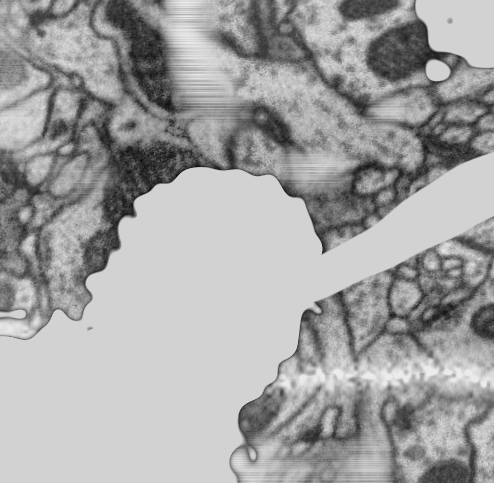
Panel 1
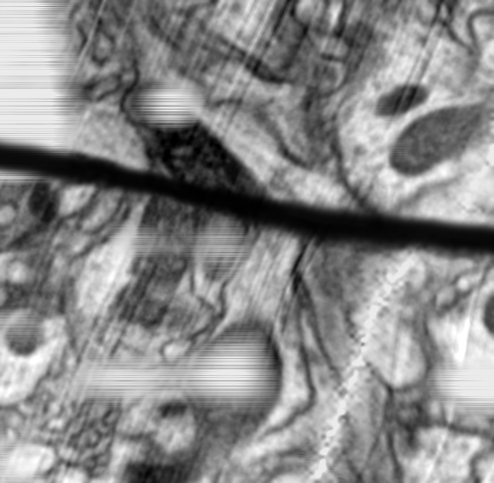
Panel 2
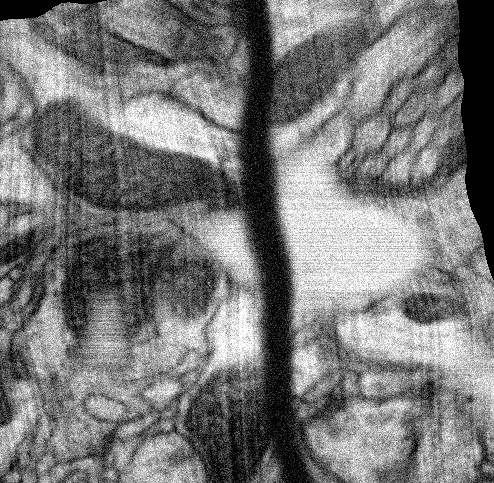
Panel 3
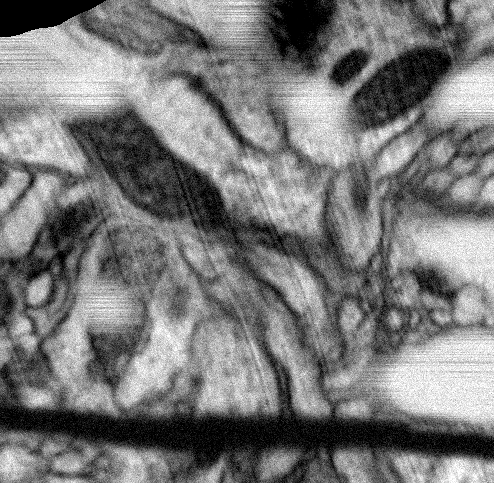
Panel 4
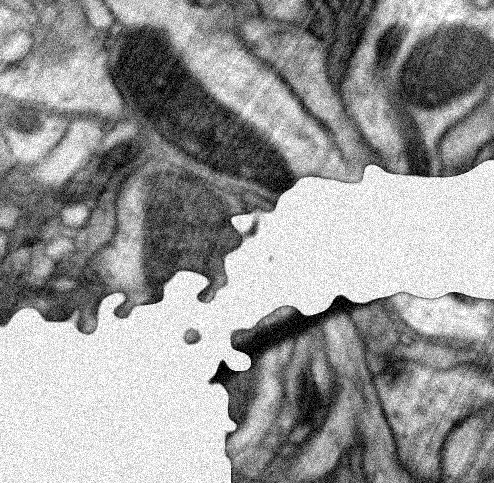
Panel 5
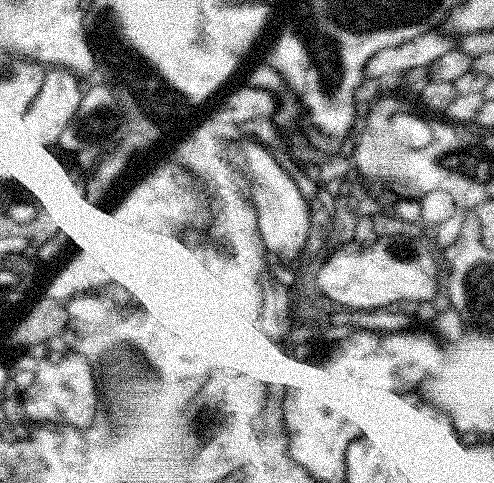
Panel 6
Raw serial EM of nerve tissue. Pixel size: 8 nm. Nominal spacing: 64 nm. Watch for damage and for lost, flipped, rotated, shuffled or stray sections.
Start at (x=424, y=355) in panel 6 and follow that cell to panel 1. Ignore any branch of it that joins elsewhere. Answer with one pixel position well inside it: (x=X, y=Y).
(x=433, y=460)

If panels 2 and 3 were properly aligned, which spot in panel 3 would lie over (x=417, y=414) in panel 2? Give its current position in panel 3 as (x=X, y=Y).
(x=330, y=402)

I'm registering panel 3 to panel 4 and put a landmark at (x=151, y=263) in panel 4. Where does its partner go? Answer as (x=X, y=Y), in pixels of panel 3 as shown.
(x=158, y=262)

